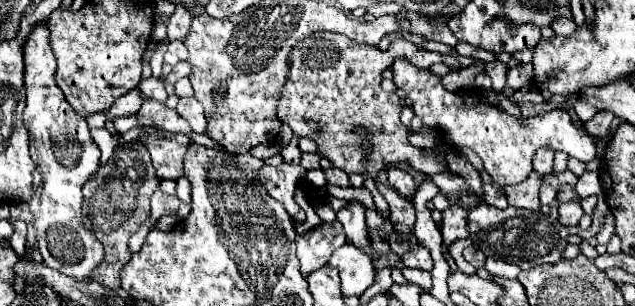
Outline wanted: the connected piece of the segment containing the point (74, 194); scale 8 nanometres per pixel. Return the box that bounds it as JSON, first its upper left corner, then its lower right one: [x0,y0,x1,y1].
[24,26,104,280]

